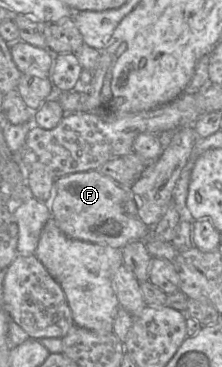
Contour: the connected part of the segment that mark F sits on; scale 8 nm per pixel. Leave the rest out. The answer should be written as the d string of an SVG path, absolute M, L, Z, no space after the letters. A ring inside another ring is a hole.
M98 170L76 172L56 178L52 188L49 207L59 229L76 240L108 245L121 249L135 240L144 240L150 233L149 227L140 219L130 188L124 187Z

